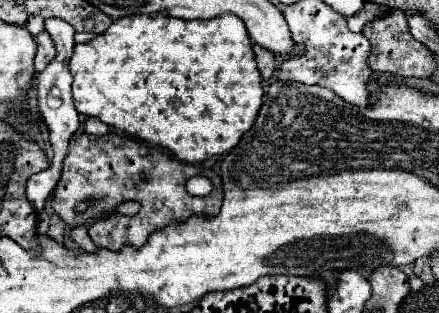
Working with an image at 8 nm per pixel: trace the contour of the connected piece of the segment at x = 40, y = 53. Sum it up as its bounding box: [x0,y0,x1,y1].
[36,31,56,71]

